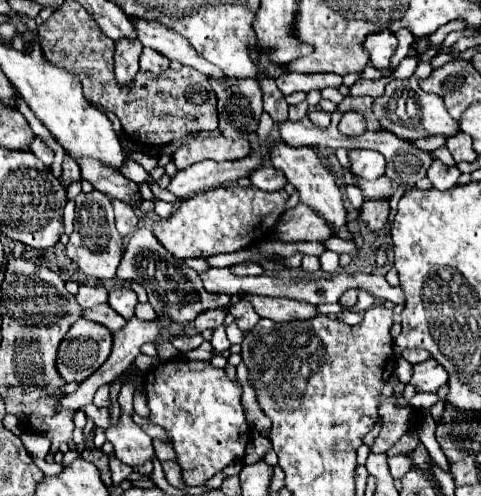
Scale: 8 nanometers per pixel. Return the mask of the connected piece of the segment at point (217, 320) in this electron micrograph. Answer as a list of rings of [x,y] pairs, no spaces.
[[[211,309],[211,311],[205,311],[205,313],[197,315],[197,319],[193,321],[195,323],[195,329],[199,333],[205,331],[205,329],[215,329],[215,327],[219,327],[223,323],[225,315],[227,315],[227,309]]]

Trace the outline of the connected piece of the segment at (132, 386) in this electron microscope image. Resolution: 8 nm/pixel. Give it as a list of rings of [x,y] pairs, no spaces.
[[[133,376],[131,380],[122,385],[118,395],[118,402],[121,408],[121,417],[115,425],[111,425],[105,435],[113,445],[113,453],[119,461],[135,467],[143,465],[145,461],[155,459],[155,451],[151,445],[151,437],[133,423],[133,396],[138,384],[142,383],[143,378]]]

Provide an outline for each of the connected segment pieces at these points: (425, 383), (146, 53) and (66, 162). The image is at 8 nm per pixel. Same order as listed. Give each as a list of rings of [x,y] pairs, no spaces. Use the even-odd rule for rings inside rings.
[[[427,359],[425,363],[413,365],[413,375],[409,381],[419,393],[435,393],[439,387],[447,383],[447,371],[435,361]]]
[[[147,47],[141,53],[141,61],[139,61],[143,71],[151,71],[151,73],[161,73],[169,67],[169,59],[165,59],[163,55],[157,55],[157,51],[149,51]]]
[[[65,155],[65,159],[63,159],[63,179],[65,179],[67,183],[81,179],[81,171],[79,171],[79,165],[75,163],[75,159],[69,159],[67,155]]]

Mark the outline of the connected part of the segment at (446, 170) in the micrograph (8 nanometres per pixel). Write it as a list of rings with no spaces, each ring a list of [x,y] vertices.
[[[435,159],[427,171],[427,179],[433,183],[435,189],[439,191],[447,191],[451,189],[457,179],[459,179],[461,171],[457,167],[449,167],[449,165],[443,165],[439,159]]]

